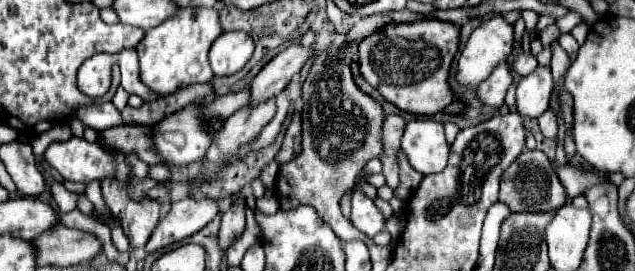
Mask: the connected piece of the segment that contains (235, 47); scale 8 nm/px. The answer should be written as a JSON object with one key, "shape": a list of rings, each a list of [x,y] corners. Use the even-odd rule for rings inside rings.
{"shape":[[[223,32],[209,50],[209,62],[215,76],[239,72],[253,54],[253,38],[243,32]]]}

